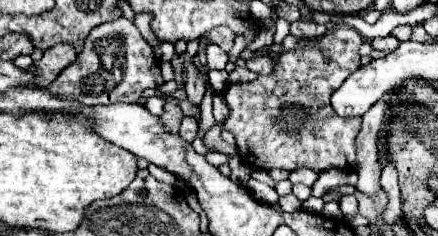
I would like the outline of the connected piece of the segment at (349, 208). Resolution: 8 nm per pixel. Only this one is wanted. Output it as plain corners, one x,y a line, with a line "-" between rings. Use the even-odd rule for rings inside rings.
344,195
344,197
340,199
340,209
342,209
344,217
352,217
352,215
356,215
356,213
358,213
358,201
356,201
356,197
352,197
352,195

